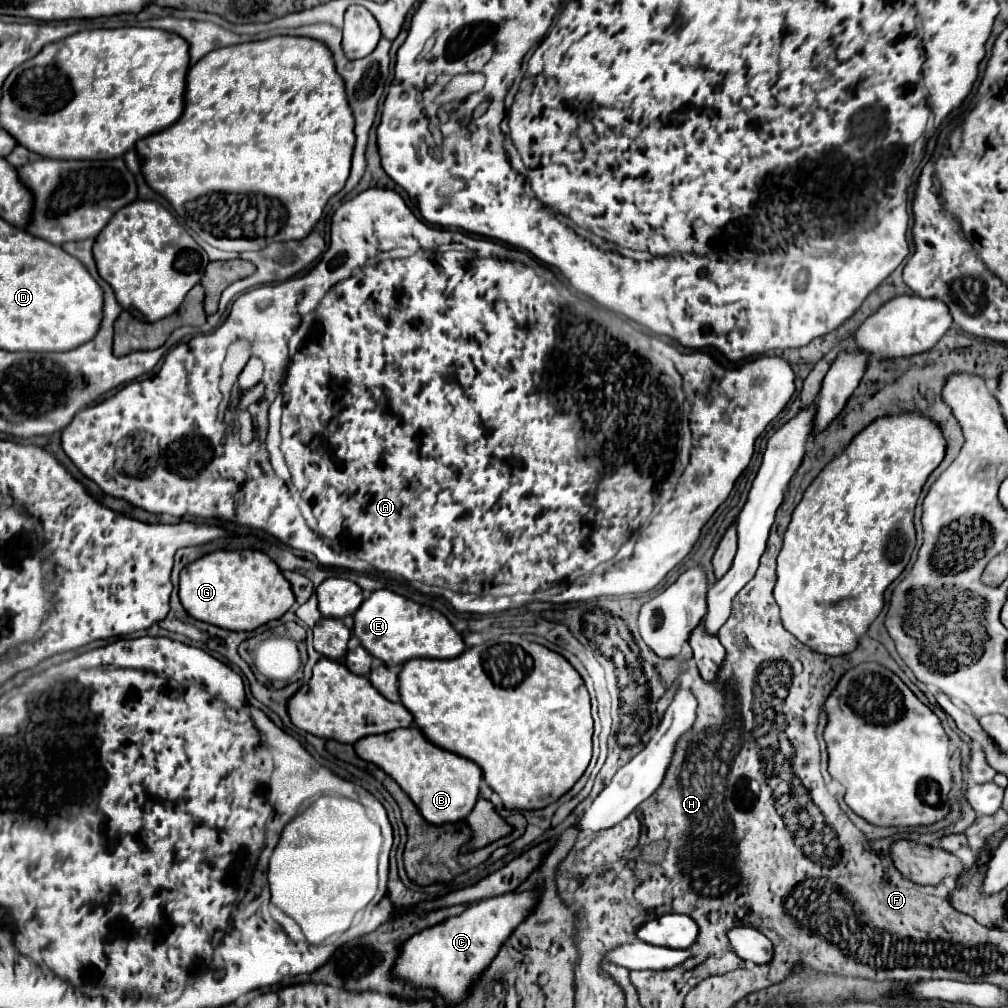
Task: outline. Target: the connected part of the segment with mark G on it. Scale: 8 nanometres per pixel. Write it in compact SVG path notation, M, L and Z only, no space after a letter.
M214 551L180 573L180 601L198 621L228 629L254 631L260 625L280 619L292 605L294 593L278 565L262 551Z

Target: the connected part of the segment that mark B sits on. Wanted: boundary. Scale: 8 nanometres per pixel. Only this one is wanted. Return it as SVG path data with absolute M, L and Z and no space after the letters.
M416 725L382 735L368 735L360 739L354 749L360 759L384 769L408 793L420 815L432 825L462 821L476 805L482 769L452 751L436 747Z

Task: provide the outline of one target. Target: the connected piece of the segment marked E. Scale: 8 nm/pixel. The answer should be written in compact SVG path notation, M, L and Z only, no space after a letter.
M388 589L374 591L354 613L354 635L364 649L382 659L388 667L406 663L408 659L454 659L466 645L462 635L450 625L450 621L428 605L418 605Z

